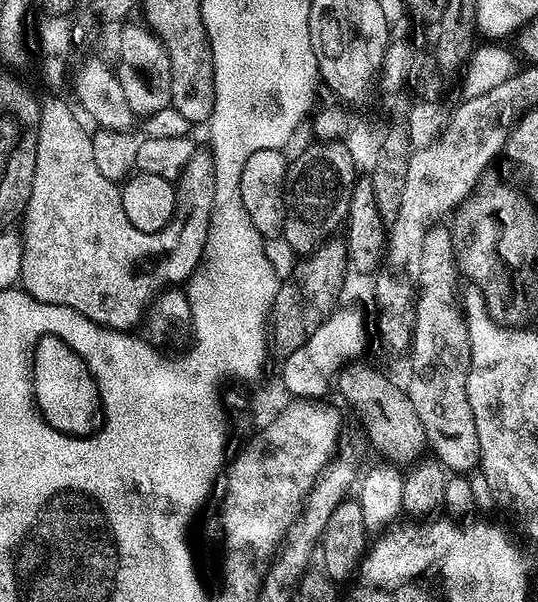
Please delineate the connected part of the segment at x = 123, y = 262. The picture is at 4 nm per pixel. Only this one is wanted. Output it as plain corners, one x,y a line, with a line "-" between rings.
61,96
44,97
39,101
39,134
33,187
21,214
21,288
41,303
73,307
73,311
77,311
83,318
93,319
107,329
134,330
134,325
143,317
143,308
146,310
152,304
156,293
162,287
178,286
186,282
202,260
215,190
213,155
210,148
196,147
175,185
173,219
169,219
169,223
156,233
137,231
137,227
125,219
120,186
105,179
105,175
97,171
91,133
83,130
82,123
59,98

